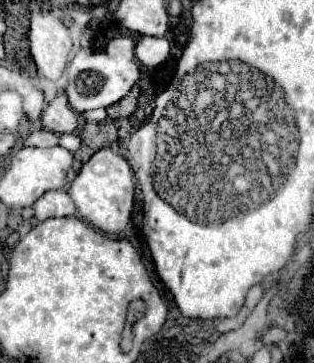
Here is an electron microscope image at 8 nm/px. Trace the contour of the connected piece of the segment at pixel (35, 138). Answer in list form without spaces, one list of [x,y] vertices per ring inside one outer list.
[[[35,131],[31,133],[23,145],[31,145],[31,147],[55,147],[59,143],[59,133],[53,133],[53,131]]]

